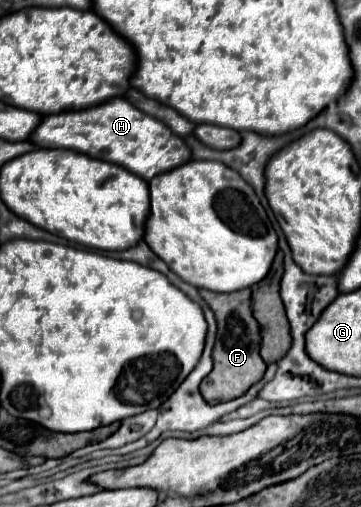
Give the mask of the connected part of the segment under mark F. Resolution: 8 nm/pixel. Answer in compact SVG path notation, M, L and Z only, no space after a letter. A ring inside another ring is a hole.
M250 289L234 291L230 295L218 295L214 291L202 291L200 295L204 301L210 305L210 309L216 315L218 321L218 335L216 335L216 345L214 345L214 369L212 373L202 381L202 397L208 399L208 403L224 403L232 401L236 397L242 397L254 383L258 383L264 377L266 363L260 357L260 325L252 315L250 307Z

